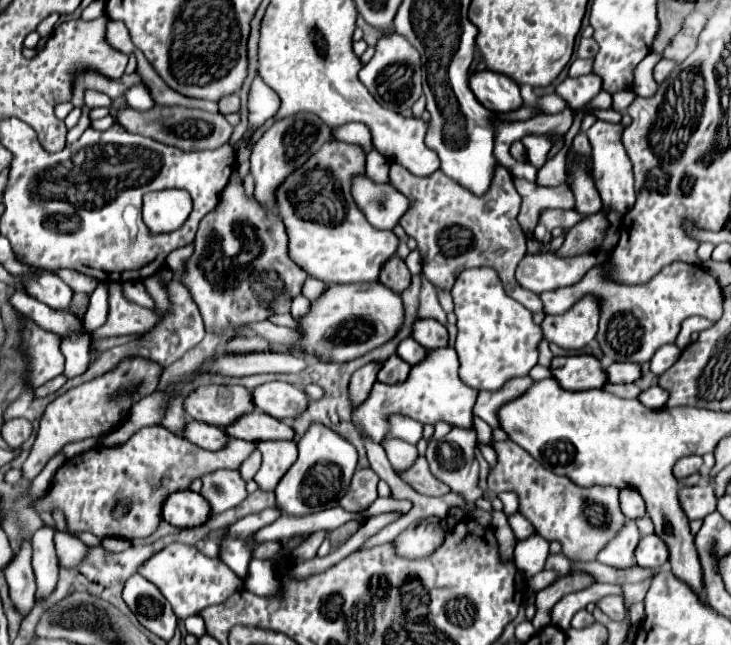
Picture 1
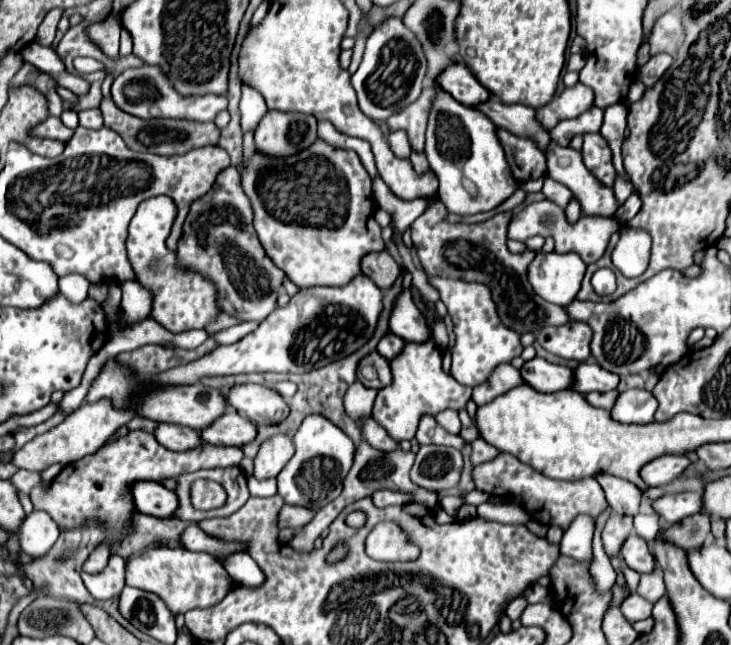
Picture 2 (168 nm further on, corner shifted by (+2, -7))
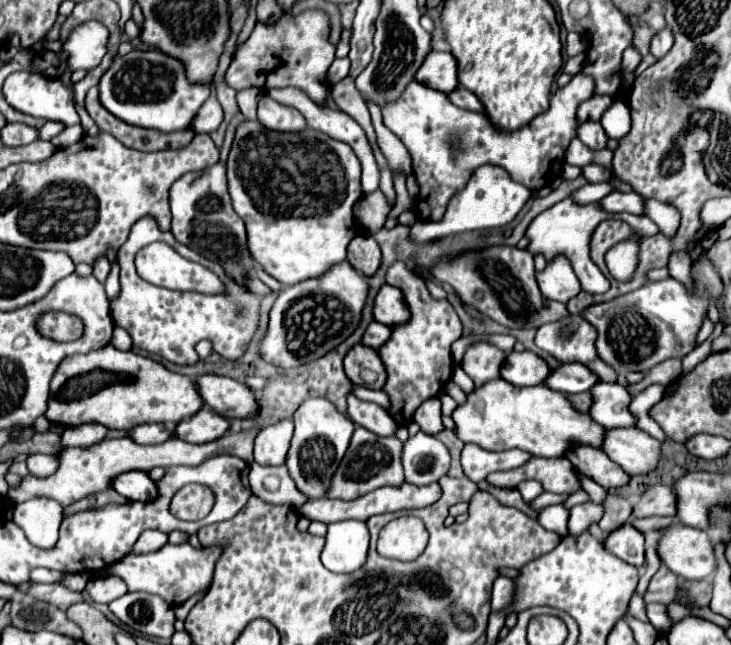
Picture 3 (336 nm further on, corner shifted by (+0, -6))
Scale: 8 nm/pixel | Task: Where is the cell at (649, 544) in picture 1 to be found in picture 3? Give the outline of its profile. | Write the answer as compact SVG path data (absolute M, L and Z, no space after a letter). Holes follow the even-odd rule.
M628 523L610 531L610 535L604 539L604 547L634 567L644 565L644 535Z

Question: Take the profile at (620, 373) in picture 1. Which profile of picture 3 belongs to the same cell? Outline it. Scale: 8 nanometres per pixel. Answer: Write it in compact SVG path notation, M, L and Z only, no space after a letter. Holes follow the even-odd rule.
M566 363L550 371L550 379L544 381L548 389L554 389L558 393L582 393L590 391L592 385L596 385L600 379L590 373L581 363Z

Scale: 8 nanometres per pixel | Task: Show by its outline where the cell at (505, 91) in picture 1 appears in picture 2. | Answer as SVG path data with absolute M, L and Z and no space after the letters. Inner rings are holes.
M456 62L454 66L450 66L448 70L444 70L438 78L440 86L450 92L460 104L464 106L478 106L484 104L492 98L492 94L488 92L488 88L484 88L476 76L472 74L470 68L464 66L464 62Z

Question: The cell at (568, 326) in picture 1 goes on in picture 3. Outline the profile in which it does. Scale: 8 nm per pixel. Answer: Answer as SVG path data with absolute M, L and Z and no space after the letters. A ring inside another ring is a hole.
M568 315L568 317L562 317L558 321L542 325L536 331L536 347L550 353L560 363L582 363L582 365L586 365L592 373L596 373L600 377L600 381L616 383L616 371L610 369L610 365L606 365L596 353L596 347L594 347L596 337L598 337L596 329L582 315Z

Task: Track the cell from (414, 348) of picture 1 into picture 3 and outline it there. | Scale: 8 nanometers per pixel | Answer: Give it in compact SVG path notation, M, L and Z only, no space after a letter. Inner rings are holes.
M372 321L368 327L366 327L366 333L362 335L362 343L372 347L372 349L378 349L386 337L390 337L390 327L388 325L382 325L378 321Z

